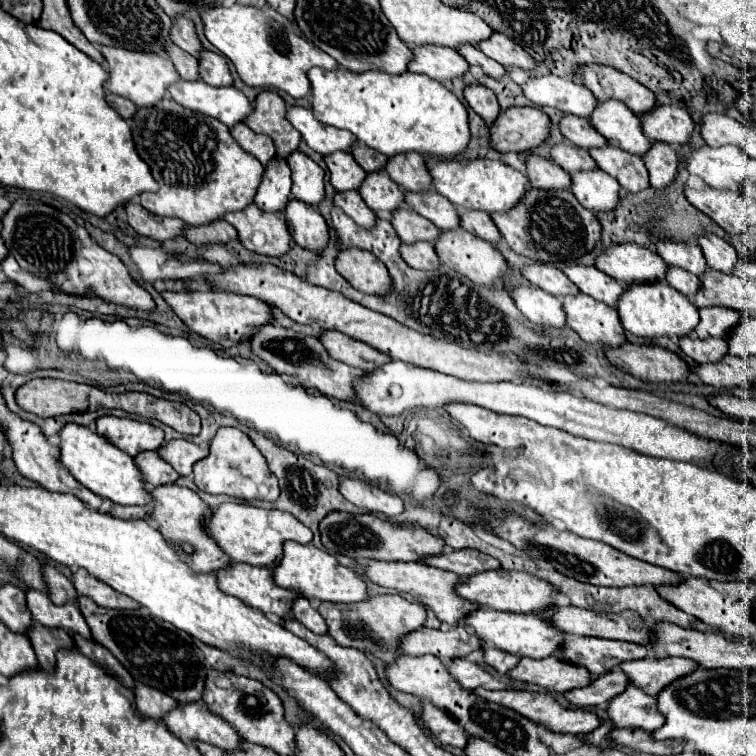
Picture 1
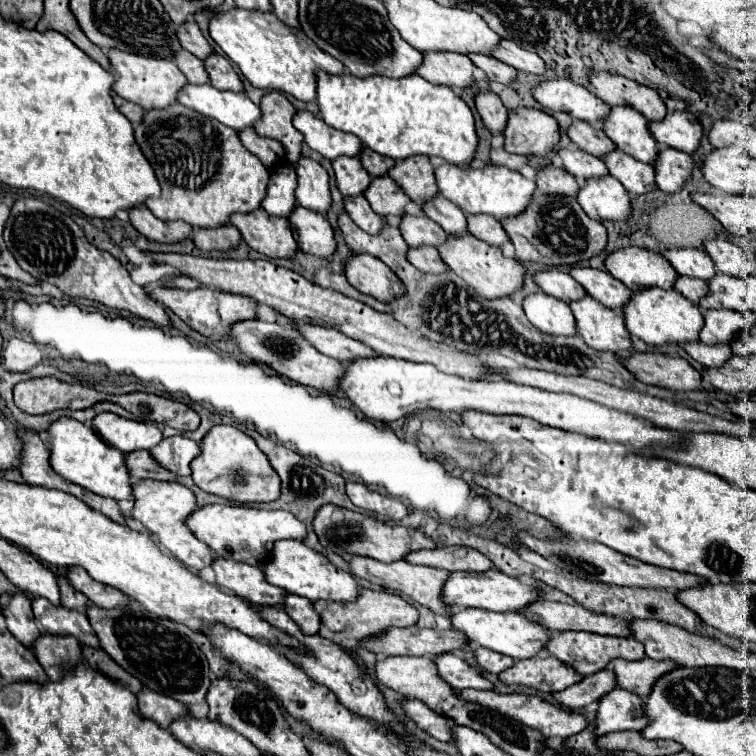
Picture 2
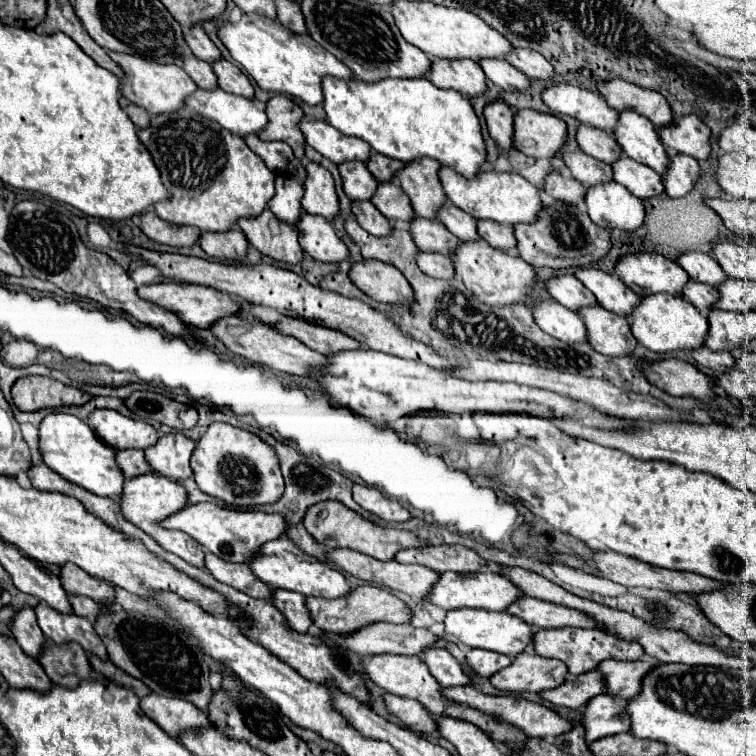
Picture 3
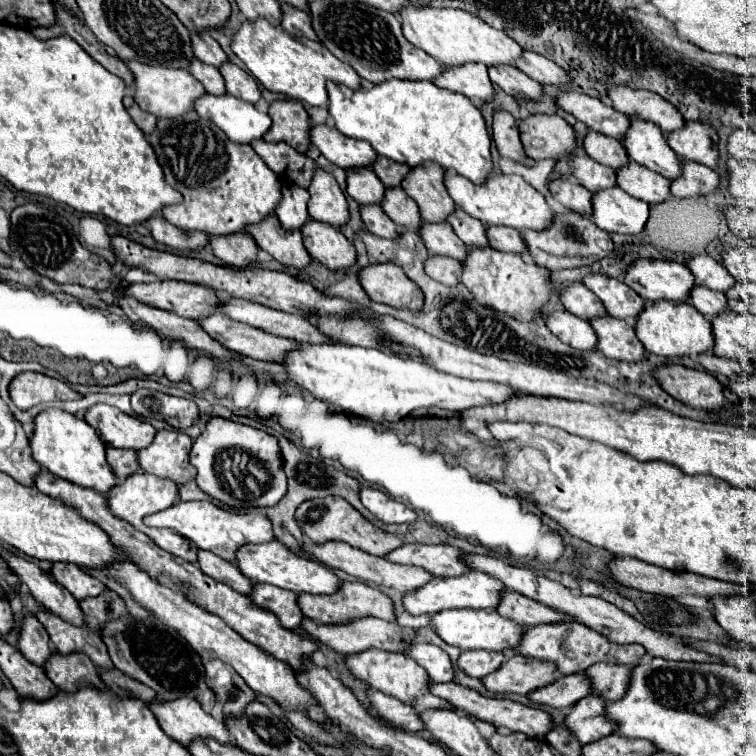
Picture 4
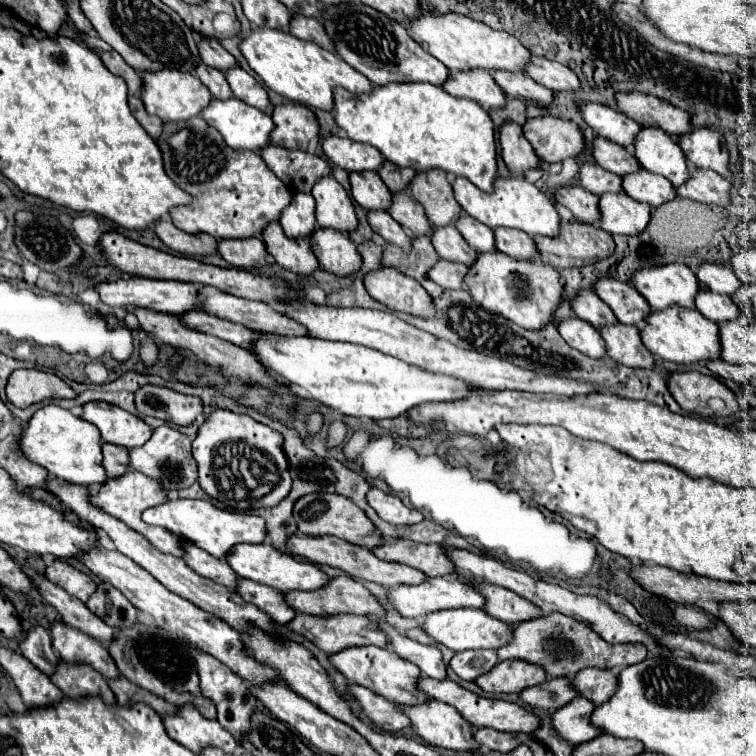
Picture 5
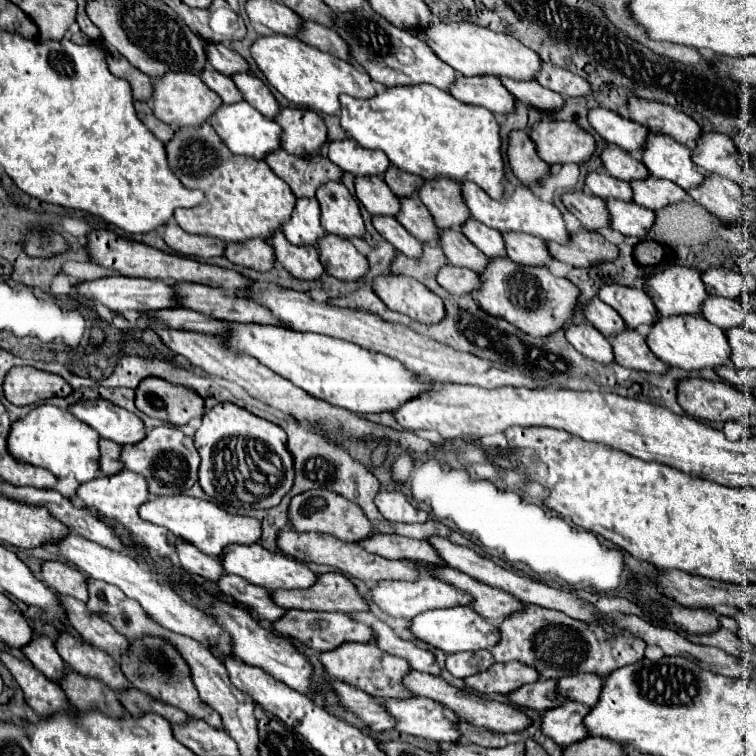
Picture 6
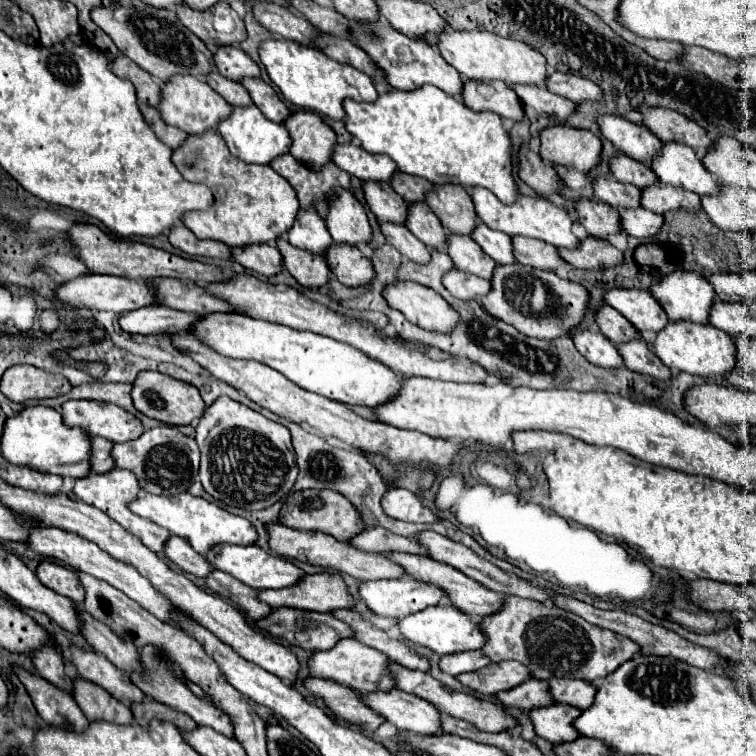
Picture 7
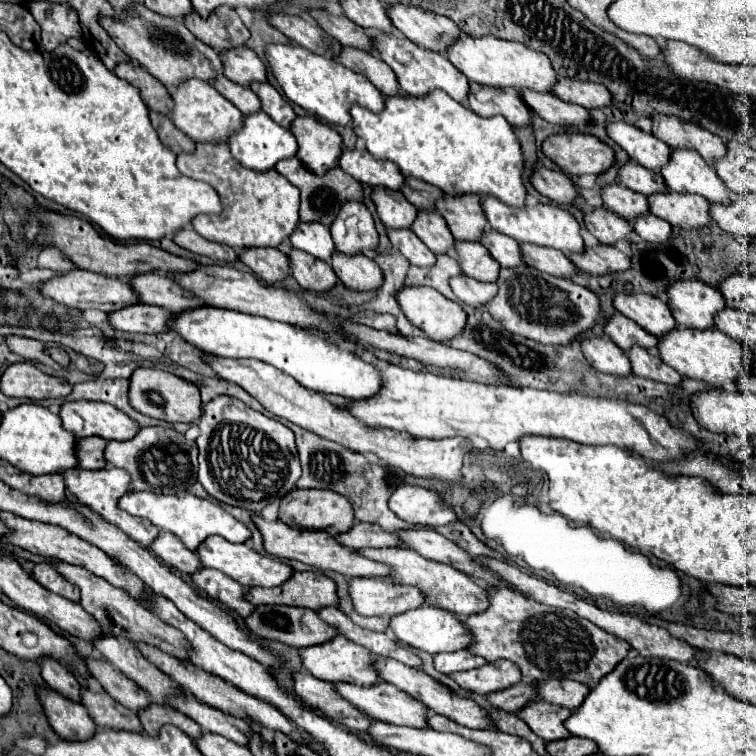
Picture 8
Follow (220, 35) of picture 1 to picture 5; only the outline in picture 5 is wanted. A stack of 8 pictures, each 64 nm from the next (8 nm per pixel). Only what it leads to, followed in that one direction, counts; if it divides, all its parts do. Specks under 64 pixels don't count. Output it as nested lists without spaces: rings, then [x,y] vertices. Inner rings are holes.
[[[260,26],[256,30],[250,30],[250,34],[238,44],[238,48],[246,58],[248,66],[262,78],[262,82],[270,90],[310,108],[332,110],[334,108],[332,90],[336,86],[342,86],[352,94],[364,94],[370,92],[372,88],[370,80],[364,74],[356,72],[352,66],[348,66],[340,56],[320,48],[318,44],[298,40],[290,32]]]

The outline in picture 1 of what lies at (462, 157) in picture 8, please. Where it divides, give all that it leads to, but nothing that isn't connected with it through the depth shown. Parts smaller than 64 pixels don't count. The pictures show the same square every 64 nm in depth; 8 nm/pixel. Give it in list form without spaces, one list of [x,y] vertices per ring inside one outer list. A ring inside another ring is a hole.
[[[312,68],[308,70],[310,80],[310,96],[312,96],[312,112],[314,116],[328,126],[342,128],[352,132],[360,142],[368,144],[370,148],[394,156],[400,152],[424,152],[438,158],[454,158],[456,154],[464,152],[470,130],[468,130],[468,114],[464,104],[440,82],[434,82],[428,76],[414,74],[414,72],[402,72],[402,74],[384,74],[380,70],[368,70],[368,72],[350,72],[344,68],[336,70],[322,70]]]

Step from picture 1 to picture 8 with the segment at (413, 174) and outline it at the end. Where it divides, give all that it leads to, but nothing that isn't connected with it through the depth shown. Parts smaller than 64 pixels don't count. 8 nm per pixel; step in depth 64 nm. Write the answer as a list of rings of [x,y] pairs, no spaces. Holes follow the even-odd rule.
[[[442,196],[434,202],[438,214],[446,220],[456,240],[480,242],[486,228],[486,218],[478,196]]]

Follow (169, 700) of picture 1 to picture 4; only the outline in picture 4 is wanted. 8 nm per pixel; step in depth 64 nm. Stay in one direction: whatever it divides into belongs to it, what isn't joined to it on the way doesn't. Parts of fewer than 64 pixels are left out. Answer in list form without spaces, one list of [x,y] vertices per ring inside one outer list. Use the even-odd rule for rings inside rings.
[[[194,698],[152,702],[148,708],[156,716],[160,728],[182,746],[188,746],[198,736],[214,736],[222,744],[230,742],[230,734],[224,722],[206,714]]]

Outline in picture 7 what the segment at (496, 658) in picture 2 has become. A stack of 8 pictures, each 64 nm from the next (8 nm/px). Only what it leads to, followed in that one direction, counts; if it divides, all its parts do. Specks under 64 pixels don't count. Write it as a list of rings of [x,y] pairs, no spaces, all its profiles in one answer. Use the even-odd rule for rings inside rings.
[[[470,650],[470,652],[456,652],[456,654],[444,654],[440,660],[440,668],[452,676],[474,672],[484,666],[488,666],[490,660],[482,650]]]

